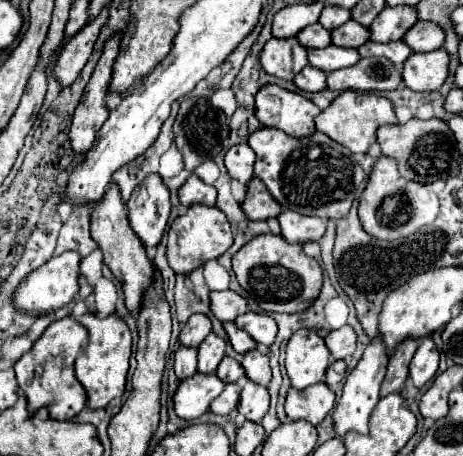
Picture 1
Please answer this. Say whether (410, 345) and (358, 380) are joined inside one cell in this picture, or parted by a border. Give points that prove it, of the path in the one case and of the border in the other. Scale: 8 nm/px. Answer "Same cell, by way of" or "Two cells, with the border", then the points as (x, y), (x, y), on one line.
Two cells, with the border (381, 398), (379, 393), (381, 390), (382, 382), (386, 377), (389, 357)

